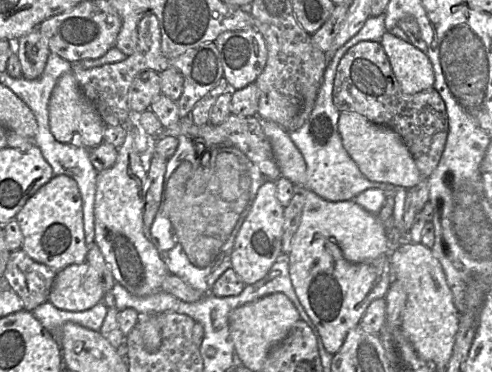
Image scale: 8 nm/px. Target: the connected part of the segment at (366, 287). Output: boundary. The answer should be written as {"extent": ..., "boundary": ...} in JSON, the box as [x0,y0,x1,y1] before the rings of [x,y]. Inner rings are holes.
{"extent":[262,121,394,356],"boundary":[[[262,121],[262,128],[272,147],[281,176],[288,179],[303,197],[301,222],[286,256],[292,285],[300,303],[317,328],[326,351],[334,356],[340,350],[348,332],[359,325],[368,306],[376,299],[385,298],[394,279],[388,238],[393,207],[383,206],[378,215],[375,215],[356,204],[354,200],[331,202],[319,197],[306,187],[306,163],[292,142],[289,132],[272,121]]]}

